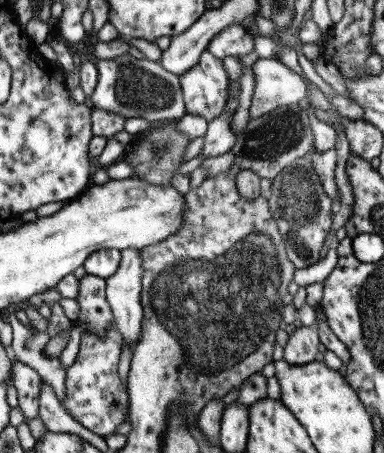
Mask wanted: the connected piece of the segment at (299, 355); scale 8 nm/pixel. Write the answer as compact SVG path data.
M318 307L314 308L315 322L312 325L300 326L288 336L283 345L283 356L281 359L292 365L304 365L314 361L314 355L318 351L320 340L317 334L318 320L325 320L326 317Z

